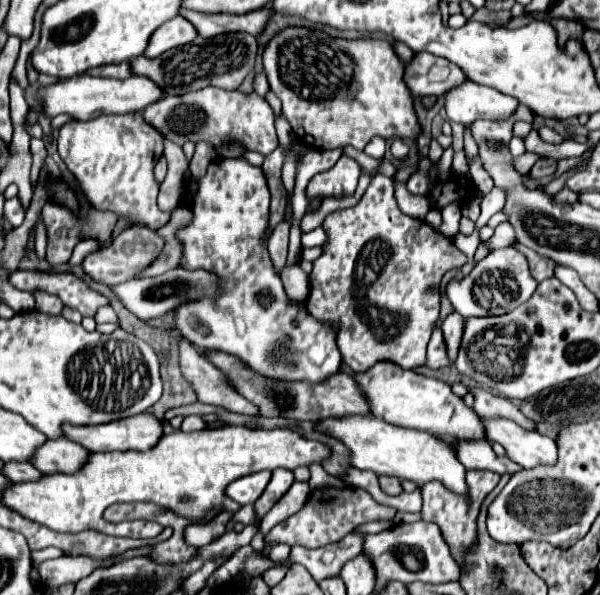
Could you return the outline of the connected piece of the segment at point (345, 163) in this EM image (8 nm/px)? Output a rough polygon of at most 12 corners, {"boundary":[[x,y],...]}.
{"boundary":[[347,154],[311,178],[307,196],[341,196],[357,188],[361,166]]}

